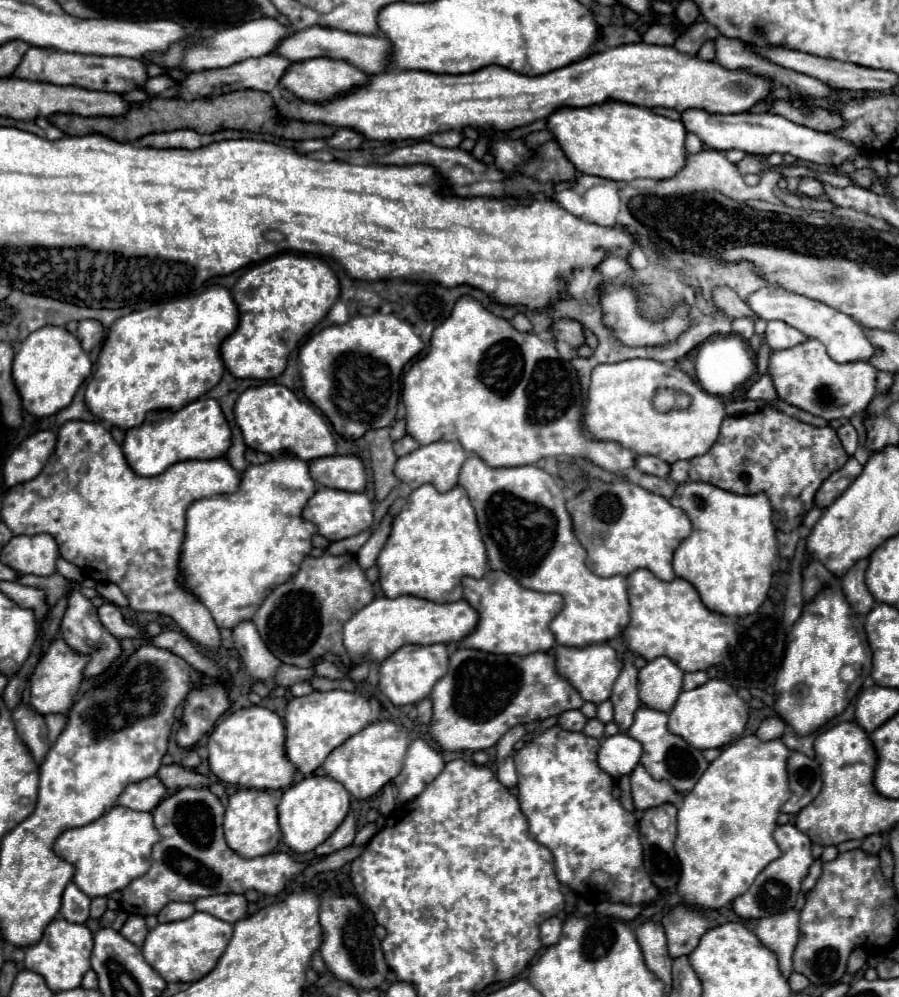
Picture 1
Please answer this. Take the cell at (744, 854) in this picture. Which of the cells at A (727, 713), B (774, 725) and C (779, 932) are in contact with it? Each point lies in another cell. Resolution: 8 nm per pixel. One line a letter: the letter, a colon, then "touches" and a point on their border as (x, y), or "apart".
A: touches (732, 743)
B: touches (766, 741)
C: apart

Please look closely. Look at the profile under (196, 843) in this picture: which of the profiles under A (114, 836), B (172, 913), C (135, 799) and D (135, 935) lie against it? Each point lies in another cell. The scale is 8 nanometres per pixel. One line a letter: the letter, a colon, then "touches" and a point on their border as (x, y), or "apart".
A: touches (150, 853)
B: touches (174, 901)
C: touches (158, 803)
D: touches (136, 914)

